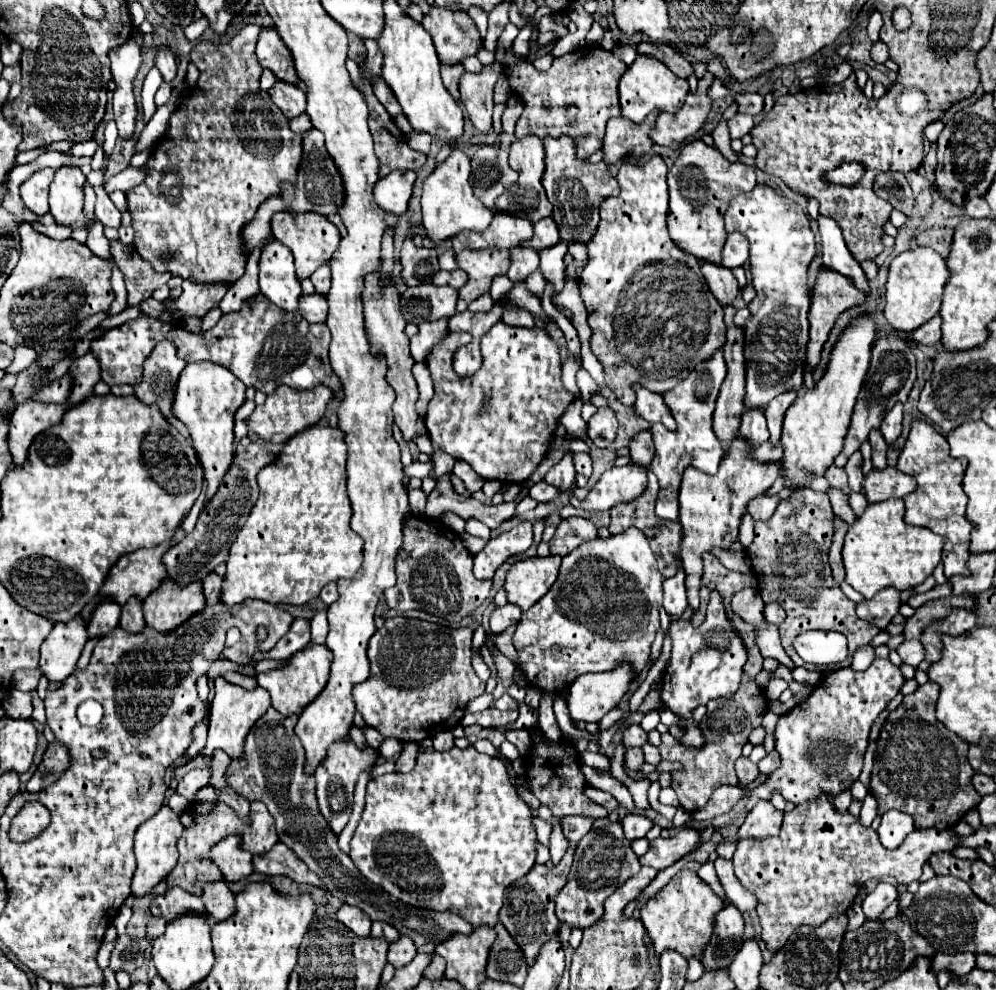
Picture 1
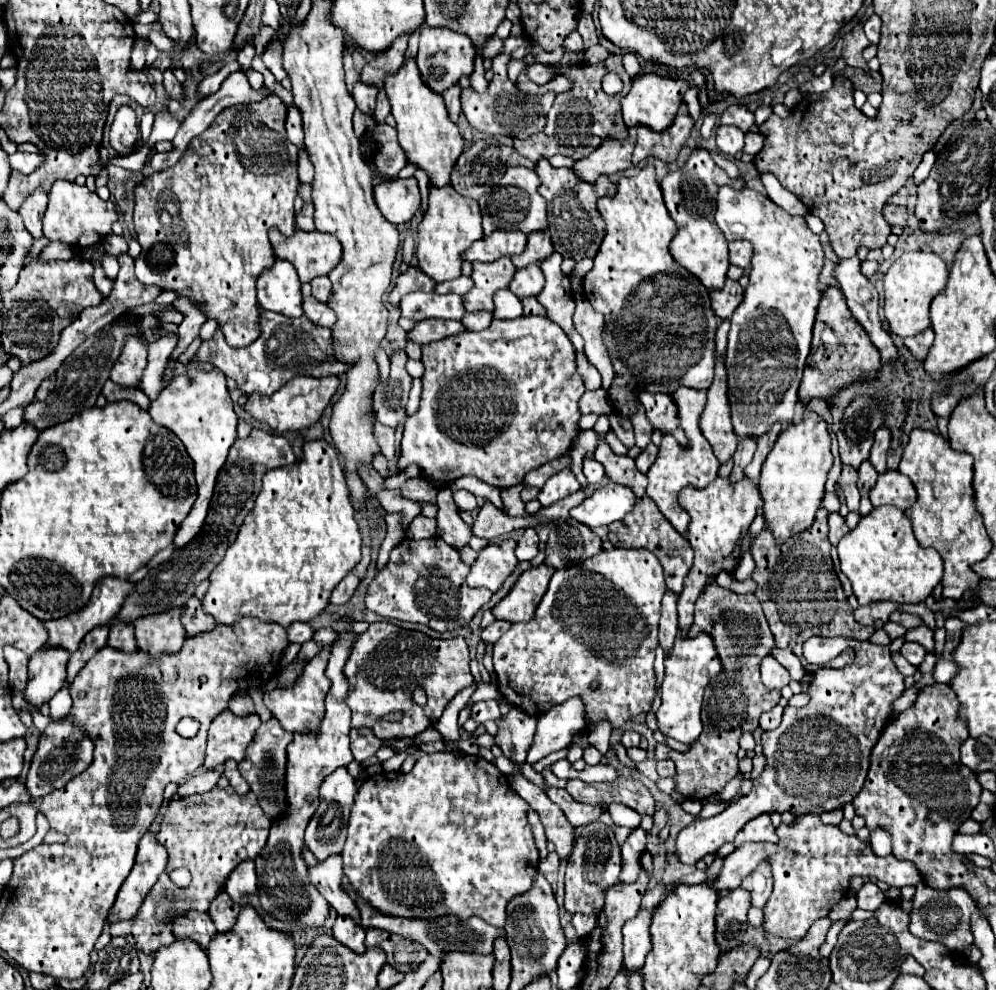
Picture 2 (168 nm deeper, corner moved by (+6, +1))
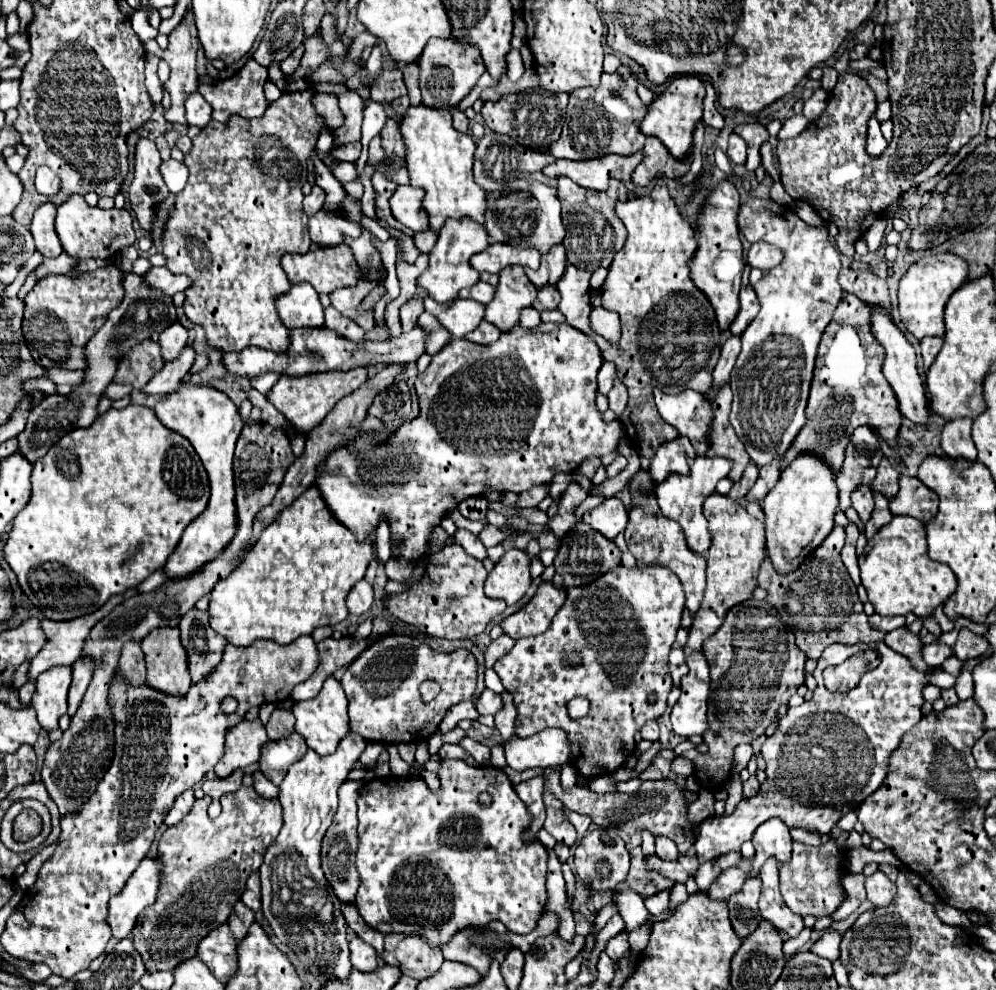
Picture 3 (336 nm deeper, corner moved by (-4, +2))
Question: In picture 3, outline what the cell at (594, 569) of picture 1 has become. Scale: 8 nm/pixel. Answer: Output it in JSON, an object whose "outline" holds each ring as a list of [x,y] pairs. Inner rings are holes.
{"outline":[[[619,566],[615,570],[611,570],[607,576],[601,576],[599,580],[595,580],[595,584],[587,584],[587,588],[569,588],[567,592],[567,602],[563,604],[563,608],[555,614],[555,620],[551,624],[551,628],[539,636],[531,636],[531,638],[523,638],[523,640],[517,640],[513,650],[507,652],[507,656],[499,658],[497,664],[493,666],[495,672],[499,674],[501,678],[501,684],[505,686],[507,692],[513,694],[513,700],[515,700],[515,708],[517,708],[517,720],[515,720],[515,736],[519,738],[529,738],[545,728],[561,728],[565,734],[567,734],[567,740],[571,744],[571,754],[569,754],[569,764],[575,768],[577,776],[581,778],[595,778],[595,776],[601,776],[601,774],[613,774],[615,770],[619,770],[627,758],[633,754],[635,750],[635,734],[641,730],[641,726],[647,722],[647,720],[657,720],[663,716],[663,712],[667,710],[667,696],[673,688],[673,682],[671,682],[671,674],[669,674],[669,666],[667,666],[667,658],[669,658],[669,652],[671,652],[671,646],[675,642],[675,636],[677,636],[677,630],[681,628],[681,614],[685,610],[685,594],[683,594],[683,588],[679,584],[679,578],[669,570],[669,568],[625,568],[625,566]],[[571,652],[581,652],[583,654],[583,664],[581,666],[575,666],[575,668],[569,668],[565,666],[565,656],[571,654]],[[649,694],[657,694],[657,702],[651,706],[647,704],[647,696]],[[575,696],[585,696],[591,704],[589,708],[589,714],[579,718],[579,720],[573,720],[569,718],[567,714],[567,702]]]}

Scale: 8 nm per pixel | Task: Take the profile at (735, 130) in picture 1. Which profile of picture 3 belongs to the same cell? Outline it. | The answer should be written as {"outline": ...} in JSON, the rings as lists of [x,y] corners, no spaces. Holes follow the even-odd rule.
{"outline":[[[731,134],[729,138],[729,150],[727,156],[733,164],[745,164],[745,156],[747,156],[747,144],[739,134]]]}

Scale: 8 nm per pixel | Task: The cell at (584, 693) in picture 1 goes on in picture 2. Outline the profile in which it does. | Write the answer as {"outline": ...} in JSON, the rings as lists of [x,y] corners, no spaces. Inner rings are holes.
{"outline":[[[579,695],[551,707],[539,715],[537,737],[529,749],[526,762],[533,765],[553,751],[565,749],[575,733],[583,733],[587,727],[585,703]]]}

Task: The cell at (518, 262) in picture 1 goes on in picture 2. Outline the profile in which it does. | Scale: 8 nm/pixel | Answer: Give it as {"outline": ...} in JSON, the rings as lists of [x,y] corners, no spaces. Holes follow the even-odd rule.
{"outline":[[[527,265],[523,269],[517,269],[511,279],[509,289],[513,289],[517,297],[537,295],[543,289],[543,273],[539,265]]]}

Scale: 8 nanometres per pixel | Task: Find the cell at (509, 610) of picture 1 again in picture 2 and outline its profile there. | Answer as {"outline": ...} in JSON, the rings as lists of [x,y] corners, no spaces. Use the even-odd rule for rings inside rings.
{"outline":[[[493,621],[489,627],[485,627],[483,629],[483,633],[481,633],[481,639],[485,641],[485,643],[495,643],[507,629],[511,627],[511,623],[509,621]]]}

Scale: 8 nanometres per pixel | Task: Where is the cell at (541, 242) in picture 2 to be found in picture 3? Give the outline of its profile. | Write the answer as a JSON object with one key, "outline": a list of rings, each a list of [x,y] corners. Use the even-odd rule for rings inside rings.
{"outline":[[[557,244],[555,248],[551,248],[551,252],[547,256],[541,256],[541,268],[539,270],[525,268],[525,274],[529,276],[529,280],[537,288],[555,286],[561,280],[561,276],[565,274],[565,268],[567,268],[565,248],[561,244]]]}

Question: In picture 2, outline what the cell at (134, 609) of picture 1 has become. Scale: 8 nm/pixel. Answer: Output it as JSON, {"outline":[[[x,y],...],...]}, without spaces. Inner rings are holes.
{"outline":[[[115,623],[115,625],[111,625],[107,645],[113,645],[113,647],[117,647],[117,649],[133,651],[133,649],[137,647],[137,645],[135,645],[133,625],[131,625],[131,623]]]}

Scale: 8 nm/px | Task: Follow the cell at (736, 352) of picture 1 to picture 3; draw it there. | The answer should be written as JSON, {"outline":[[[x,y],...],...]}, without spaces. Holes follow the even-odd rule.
{"outline":[[[723,386],[717,394],[717,398],[713,400],[713,408],[715,408],[715,424],[713,424],[713,432],[711,432],[711,446],[707,450],[707,456],[721,456],[721,458],[729,458],[733,464],[729,478],[733,482],[739,482],[747,464],[751,462],[743,442],[739,440],[739,436],[735,436],[735,430],[731,428],[729,422],[729,410],[731,410],[731,388]]]}

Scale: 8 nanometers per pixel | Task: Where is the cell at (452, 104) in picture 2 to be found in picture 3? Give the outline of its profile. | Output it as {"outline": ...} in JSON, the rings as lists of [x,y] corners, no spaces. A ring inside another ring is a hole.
{"outline":[[[453,108],[451,114],[453,114],[453,128],[457,132],[461,132],[461,134],[467,134],[469,132],[469,120],[467,120],[467,116],[461,110],[457,110],[457,108]]]}

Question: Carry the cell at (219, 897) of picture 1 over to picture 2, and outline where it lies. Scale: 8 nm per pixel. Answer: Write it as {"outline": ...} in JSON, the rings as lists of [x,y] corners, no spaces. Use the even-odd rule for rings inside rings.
{"outline":[[[221,891],[213,899],[213,903],[209,907],[209,915],[211,915],[217,931],[229,931],[235,925],[235,919],[239,915],[239,909],[241,907],[237,903],[233,903],[231,897],[225,891]]]}

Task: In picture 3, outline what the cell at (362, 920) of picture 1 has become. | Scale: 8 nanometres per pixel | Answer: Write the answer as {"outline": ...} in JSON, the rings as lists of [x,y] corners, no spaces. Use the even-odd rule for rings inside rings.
{"outline":[[[355,936],[349,942],[349,948],[351,948],[351,964],[355,970],[373,972],[379,966],[379,958],[377,958],[375,950],[369,944],[365,944],[359,936]]]}

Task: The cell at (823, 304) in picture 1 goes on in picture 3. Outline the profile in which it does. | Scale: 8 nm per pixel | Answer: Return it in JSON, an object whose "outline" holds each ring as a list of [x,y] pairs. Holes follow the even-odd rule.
{"outline":[[[845,294],[819,344],[815,376],[805,410],[807,422],[799,430],[799,436],[793,440],[789,452],[783,456],[781,470],[787,468],[787,464],[791,464],[797,456],[813,454],[823,458],[825,464],[837,474],[845,458],[845,448],[849,446],[851,434],[857,426],[869,426],[891,448],[897,448],[901,416],[895,404],[895,392],[891,392],[891,386],[881,372],[881,364],[883,346],[871,332],[869,306],[853,294]]]}

